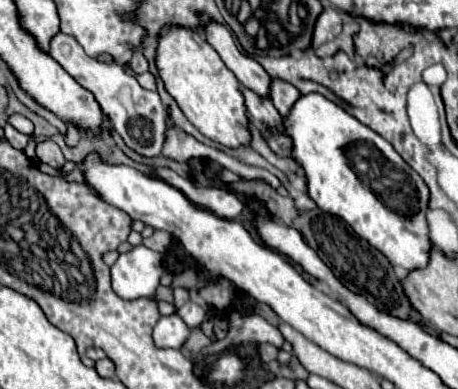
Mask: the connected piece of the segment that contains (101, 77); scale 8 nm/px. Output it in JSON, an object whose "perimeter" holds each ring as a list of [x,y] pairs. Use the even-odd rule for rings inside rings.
{"perimeter":[[[54,34],[50,40],[50,56],[86,90],[90,90],[98,104],[102,106],[104,114],[110,118],[114,130],[124,138],[124,142],[144,154],[144,156],[160,156],[162,142],[164,142],[164,130],[166,130],[166,114],[164,104],[158,96],[158,92],[144,90],[134,76],[130,76],[122,66],[118,64],[104,64],[94,58],[90,58],[84,48],[68,34]]]}

